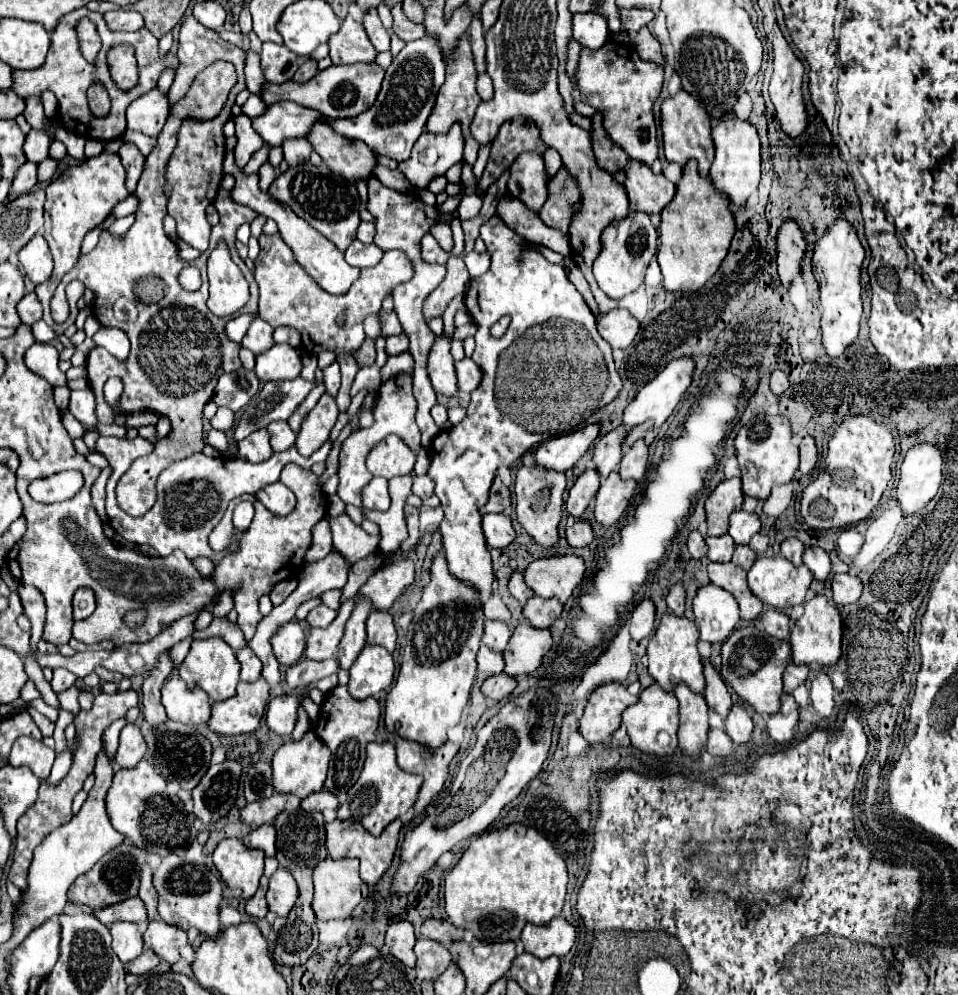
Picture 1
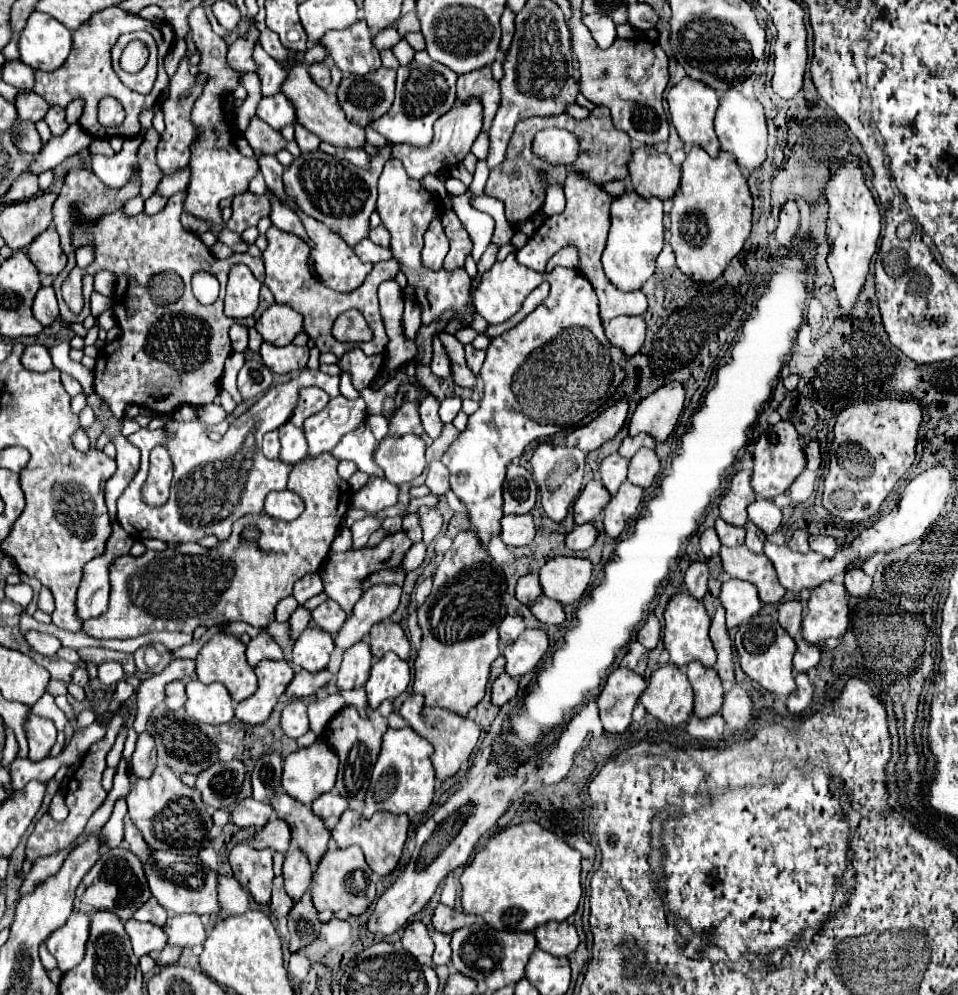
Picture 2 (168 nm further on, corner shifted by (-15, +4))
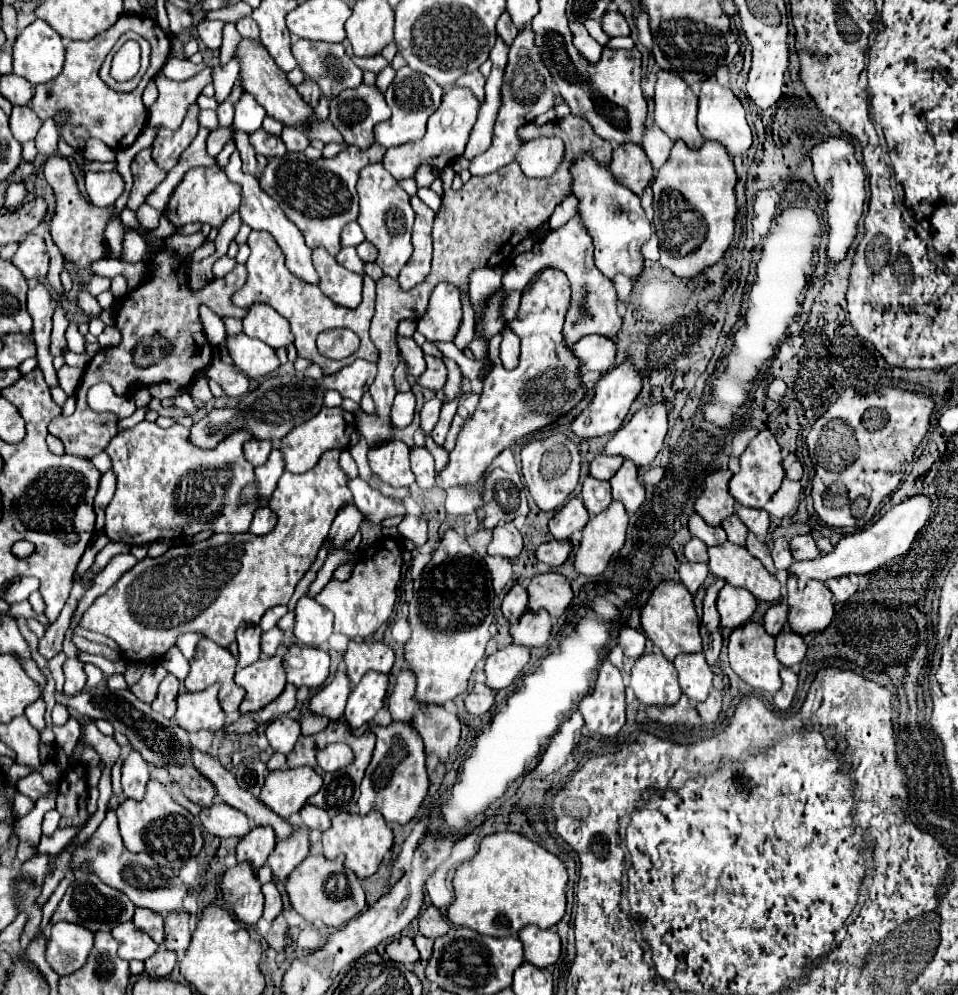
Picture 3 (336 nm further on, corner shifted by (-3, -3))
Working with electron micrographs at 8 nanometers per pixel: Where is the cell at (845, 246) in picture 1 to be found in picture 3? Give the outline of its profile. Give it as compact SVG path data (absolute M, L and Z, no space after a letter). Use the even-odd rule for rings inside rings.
M829 134L823 142L815 144L811 150L813 160L813 172L817 178L817 184L827 196L827 214L829 214L829 246L827 256L831 262L841 262L857 234L857 222L863 214L865 204L865 170L855 158L855 146L851 140L837 138Z

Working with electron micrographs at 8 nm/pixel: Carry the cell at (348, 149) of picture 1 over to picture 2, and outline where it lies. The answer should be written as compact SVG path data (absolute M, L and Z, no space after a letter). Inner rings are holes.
M295 65L295 69L289 69L289 77L283 83L281 91L295 105L299 123L305 129L309 129L311 133L315 133L321 141L331 143L331 145L341 147L341 149L363 149L363 145L367 143L365 141L365 129L361 125L355 125L355 123L347 121L343 109L339 109L339 105L337 105L335 93L329 93L329 91L321 89L319 85L315 85L305 65Z

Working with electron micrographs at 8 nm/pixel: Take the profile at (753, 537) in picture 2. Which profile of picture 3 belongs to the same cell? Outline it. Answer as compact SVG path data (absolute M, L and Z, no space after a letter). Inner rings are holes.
M733 512L729 518L725 518L721 522L723 530L727 532L727 540L733 542L733 544L739 544L743 546L745 544L745 538L747 538L747 526L737 518L737 514Z

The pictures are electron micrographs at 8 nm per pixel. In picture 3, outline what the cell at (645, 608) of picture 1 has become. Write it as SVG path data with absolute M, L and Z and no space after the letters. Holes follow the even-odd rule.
M623 626L619 630L619 646L623 648L625 656L639 658L643 654L643 648L645 648L645 636L639 630Z

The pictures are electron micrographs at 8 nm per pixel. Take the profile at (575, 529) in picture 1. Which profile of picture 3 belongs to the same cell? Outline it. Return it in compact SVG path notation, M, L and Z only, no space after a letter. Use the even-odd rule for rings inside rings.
M551 540L551 542L545 542L537 548L535 556L539 562L551 566L551 568L559 568L567 556L571 552L571 542L569 540Z

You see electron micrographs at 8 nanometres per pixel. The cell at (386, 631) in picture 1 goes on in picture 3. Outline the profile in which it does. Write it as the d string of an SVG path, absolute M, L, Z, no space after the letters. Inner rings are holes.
M349 642L349 648L343 656L343 668L351 682L351 686L357 686L359 680L369 672L381 672L389 674L393 666L393 650L387 648L383 642Z

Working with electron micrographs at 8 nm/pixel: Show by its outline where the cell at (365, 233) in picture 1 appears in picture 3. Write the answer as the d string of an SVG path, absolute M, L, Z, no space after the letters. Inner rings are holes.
M363 242L357 246L357 254L363 262L375 262L377 260L377 248L371 244L371 242Z

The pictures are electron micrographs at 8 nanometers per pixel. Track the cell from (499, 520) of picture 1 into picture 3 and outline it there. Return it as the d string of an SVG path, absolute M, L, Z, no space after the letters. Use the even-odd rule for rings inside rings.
M503 522L493 530L493 540L489 542L489 556L515 558L523 550L523 538L513 522Z

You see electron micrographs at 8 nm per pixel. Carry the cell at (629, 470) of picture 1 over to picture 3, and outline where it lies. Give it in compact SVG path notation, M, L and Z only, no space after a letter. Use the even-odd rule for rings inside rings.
M631 460L623 462L623 466L609 480L609 484L611 484L613 498L623 502L627 514L637 512L637 508L645 502L645 488L643 488L637 468L635 468L635 464L631 464Z

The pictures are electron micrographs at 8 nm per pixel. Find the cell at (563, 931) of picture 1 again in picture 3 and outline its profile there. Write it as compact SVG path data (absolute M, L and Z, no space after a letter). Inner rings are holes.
M527 926L519 930L519 940L523 942L525 962L547 968L553 966L561 956L561 940L555 930L541 930L535 926Z

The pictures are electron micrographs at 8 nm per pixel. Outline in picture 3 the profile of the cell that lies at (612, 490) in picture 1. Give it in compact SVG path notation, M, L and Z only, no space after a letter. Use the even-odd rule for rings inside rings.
M617 500L611 506L587 522L583 528L581 544L573 558L573 568L583 576L603 576L609 562L625 544L629 516Z

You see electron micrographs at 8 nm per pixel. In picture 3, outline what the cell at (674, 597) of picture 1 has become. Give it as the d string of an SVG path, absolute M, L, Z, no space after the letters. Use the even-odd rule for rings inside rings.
M685 562L685 564L681 564L681 568L679 568L681 582L687 586L687 590L689 590L691 594L697 592L697 588L705 582L707 574L709 574L709 568L707 568L707 564L703 564L703 562Z

